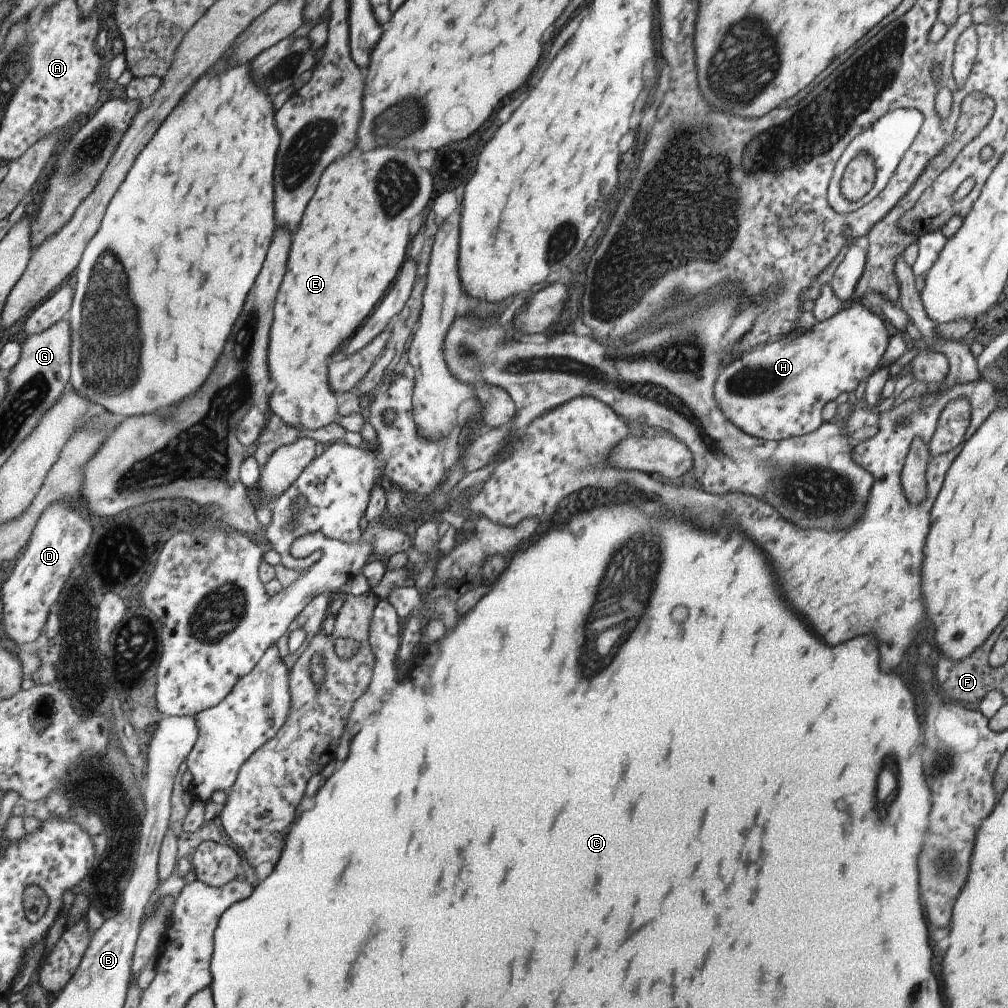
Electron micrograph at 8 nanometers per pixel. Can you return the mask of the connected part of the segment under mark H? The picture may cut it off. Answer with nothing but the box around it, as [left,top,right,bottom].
[714,301,891,441]

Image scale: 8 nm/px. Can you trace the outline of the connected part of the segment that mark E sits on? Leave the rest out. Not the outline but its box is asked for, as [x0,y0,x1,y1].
[264,146,434,430]

